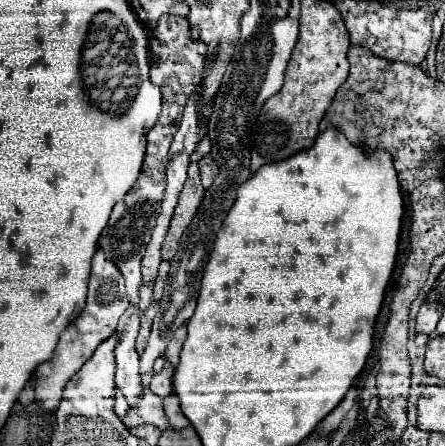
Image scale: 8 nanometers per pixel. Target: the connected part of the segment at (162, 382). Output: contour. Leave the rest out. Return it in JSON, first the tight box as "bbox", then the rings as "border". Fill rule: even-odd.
{"bbox":[149,363,173,397],"border":[[[165,363],[165,369],[161,373],[157,373],[157,375],[153,375],[149,389],[159,397],[167,397],[171,393],[171,375],[173,375],[171,365]]]}

